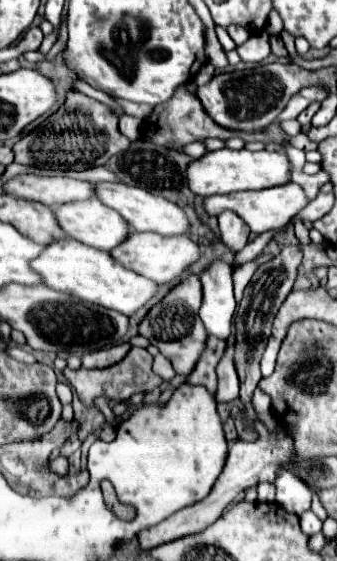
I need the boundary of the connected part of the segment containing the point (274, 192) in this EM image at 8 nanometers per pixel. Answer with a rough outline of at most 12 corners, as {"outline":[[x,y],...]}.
{"outline":[[297,183],[211,195],[209,215],[239,213],[253,233],[287,225],[309,203]]}

